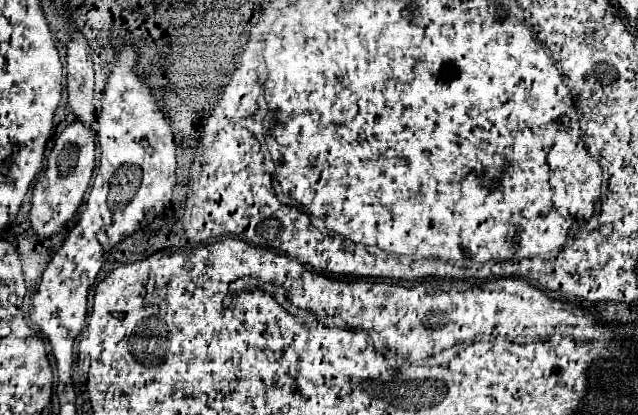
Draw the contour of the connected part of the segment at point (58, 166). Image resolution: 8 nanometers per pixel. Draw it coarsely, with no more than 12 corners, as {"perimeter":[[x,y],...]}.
{"perimeter":[[69,124],[33,188],[39,238],[77,212],[95,168],[93,132]]}

